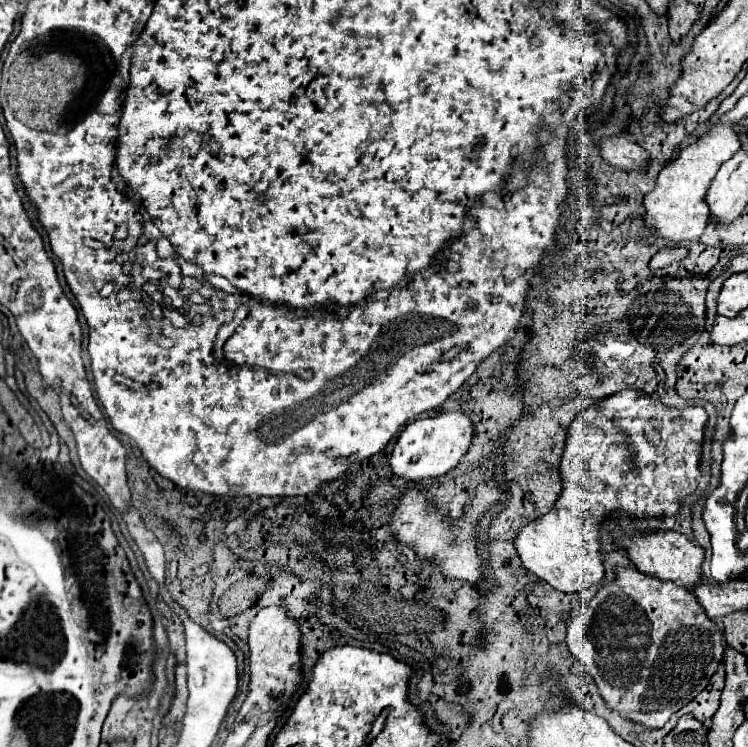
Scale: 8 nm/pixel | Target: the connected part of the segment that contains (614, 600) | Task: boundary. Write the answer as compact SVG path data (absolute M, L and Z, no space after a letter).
M617 568L615 582L601 586L597 596L569 622L567 646L581 660L583 670L593 676L599 694L609 708L649 728L661 728L671 714L691 702L709 682L723 660L725 632L715 624L695 594L675 582L657 582L637 568Z

